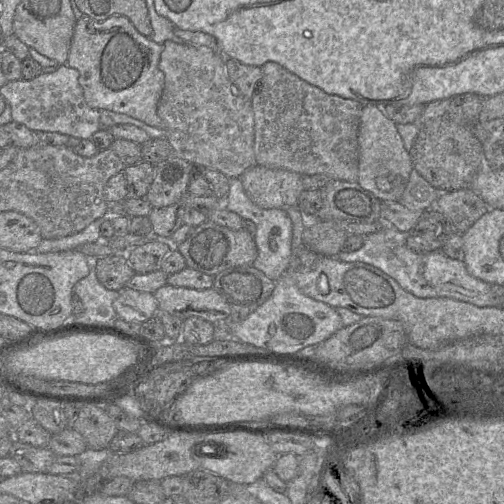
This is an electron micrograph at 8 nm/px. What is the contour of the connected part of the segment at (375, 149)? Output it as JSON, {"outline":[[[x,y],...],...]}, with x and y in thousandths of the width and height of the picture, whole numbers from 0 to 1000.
{"outline":[[[720,208],[710,260],[712,341],[708,363],[756,399],[792,401],[810,365],[819,321],[786,244],[746,208]]]}

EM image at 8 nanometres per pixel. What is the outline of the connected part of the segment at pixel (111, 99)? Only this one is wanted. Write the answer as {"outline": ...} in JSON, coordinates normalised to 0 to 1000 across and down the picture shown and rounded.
{"outline":[[[163,30],[151,42],[131,129],[157,145],[157,167],[177,212],[218,218],[323,258],[312,224],[327,153],[315,135],[323,89],[278,67],[246,32],[190,42]]]}

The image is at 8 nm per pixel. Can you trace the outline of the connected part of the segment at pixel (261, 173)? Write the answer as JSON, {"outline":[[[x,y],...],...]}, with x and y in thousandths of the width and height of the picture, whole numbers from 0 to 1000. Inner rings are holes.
{"outline":[[[510,325],[490,335],[474,355],[490,389],[522,415],[587,411],[603,379],[595,345]]]}

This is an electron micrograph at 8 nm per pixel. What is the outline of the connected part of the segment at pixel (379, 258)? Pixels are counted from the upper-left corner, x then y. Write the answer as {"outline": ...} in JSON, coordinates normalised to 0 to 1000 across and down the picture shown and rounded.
{"outline":[[[758,438],[758,450],[750,458],[730,466],[716,466],[722,470],[722,482],[714,494],[692,502],[675,500],[665,512],[681,520],[718,520],[742,528],[778,550],[802,575],[829,591],[883,589],[948,609],[990,609],[988,591],[976,577],[976,563],[937,548],[919,518],[889,510],[875,494],[839,504],[817,498],[806,484],[810,464],[796,460],[776,442],[760,442]]]}

